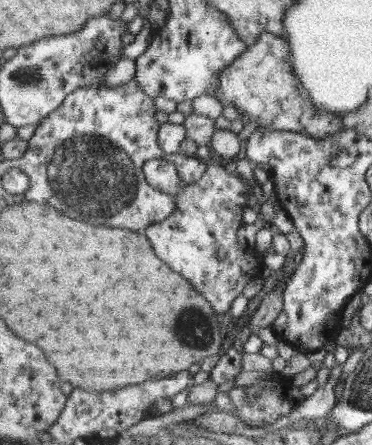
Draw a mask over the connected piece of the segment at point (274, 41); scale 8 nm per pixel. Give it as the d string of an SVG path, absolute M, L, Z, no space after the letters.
M263 32L255 44L249 45L247 52L221 72L215 97L224 105L237 105L243 110L241 119L245 119L245 124L253 120L258 127L300 132L315 138L329 138L344 130L343 114L315 105L309 91L303 90L303 83L295 75L293 64L289 41Z

